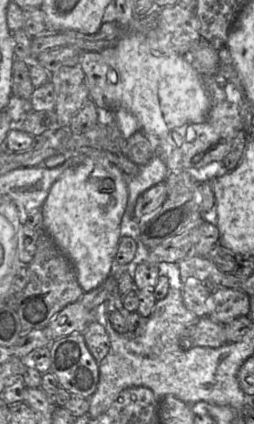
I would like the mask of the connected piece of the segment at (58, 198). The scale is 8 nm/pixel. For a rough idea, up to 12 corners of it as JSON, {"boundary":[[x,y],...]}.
{"boundary":[[84,156],[53,183],[40,227],[84,293],[113,268],[123,172]]}

